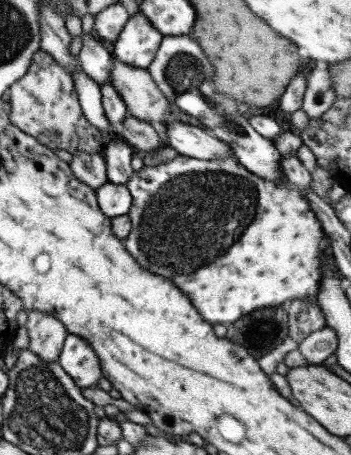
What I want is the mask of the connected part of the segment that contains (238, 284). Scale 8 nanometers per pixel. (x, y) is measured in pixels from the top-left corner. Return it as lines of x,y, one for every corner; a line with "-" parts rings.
177,154
175,158
166,162
145,163
143,168
133,171
129,180
124,184
131,195
131,207
127,212
131,222
131,230
127,233
125,240
122,240
125,250
137,260
137,264
141,268
147,269
147,272
169,278
191,300
191,304
197,308
197,312
209,324
235,322
243,314
247,314
255,308
275,306
275,304
281,304
281,302
291,300
291,298
307,299
307,297
316,297
319,283
323,279
323,268
321,268
323,251
326,250
329,239
323,232
319,220
315,218
315,213
311,212
309,202
303,198
303,187
309,187
309,181
311,181
309,172
301,165
296,156
283,156
281,154
279,167
281,167
283,175
287,177
288,183
275,184
271,180
263,180
263,178
251,174
238,162
229,158
225,158
225,160
197,160
197,158

